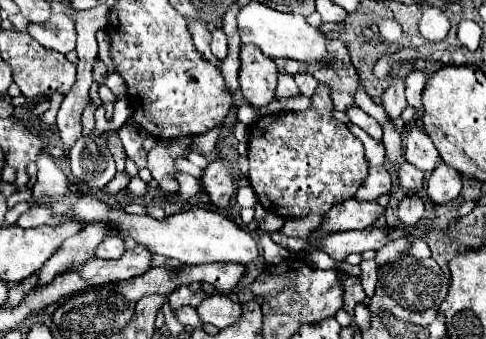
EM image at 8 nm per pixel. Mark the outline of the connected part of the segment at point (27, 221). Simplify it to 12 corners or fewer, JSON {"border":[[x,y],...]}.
{"border":[[48,207],[28,209],[16,221],[20,227],[60,225],[66,219]]}

